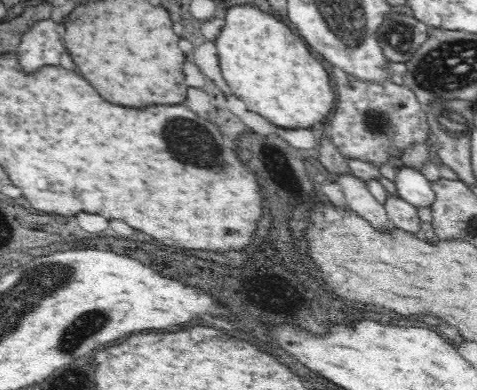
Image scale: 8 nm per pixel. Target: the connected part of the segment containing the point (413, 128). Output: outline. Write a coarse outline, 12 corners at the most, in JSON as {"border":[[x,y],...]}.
{"border":[[332,75],[323,136],[374,165],[431,133],[407,85]]}

